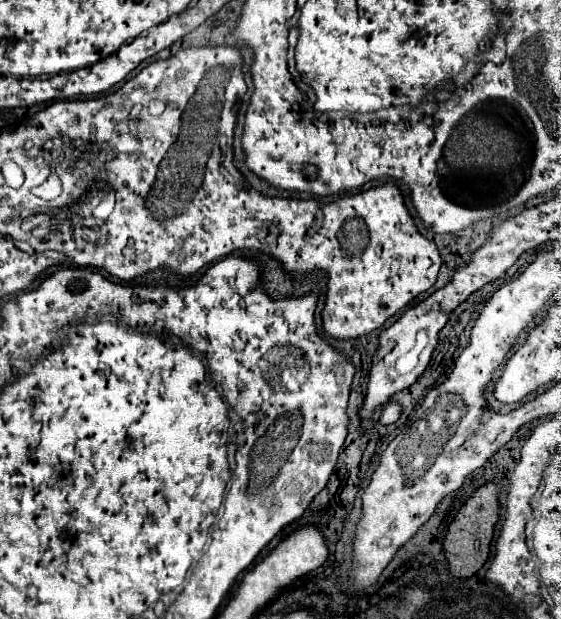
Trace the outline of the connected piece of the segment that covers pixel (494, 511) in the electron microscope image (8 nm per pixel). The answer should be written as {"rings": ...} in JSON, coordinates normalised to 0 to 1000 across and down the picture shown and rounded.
{"rings":[[[879,777],[865,780],[829,809],[811,842],[804,845],[800,861],[790,874],[790,884],[793,884],[793,900],[800,906],[800,919],[811,932],[840,932],[868,906],[872,880],[879,871],[879,855],[889,842],[889,796],[893,796],[889,780],[879,780]]]}

